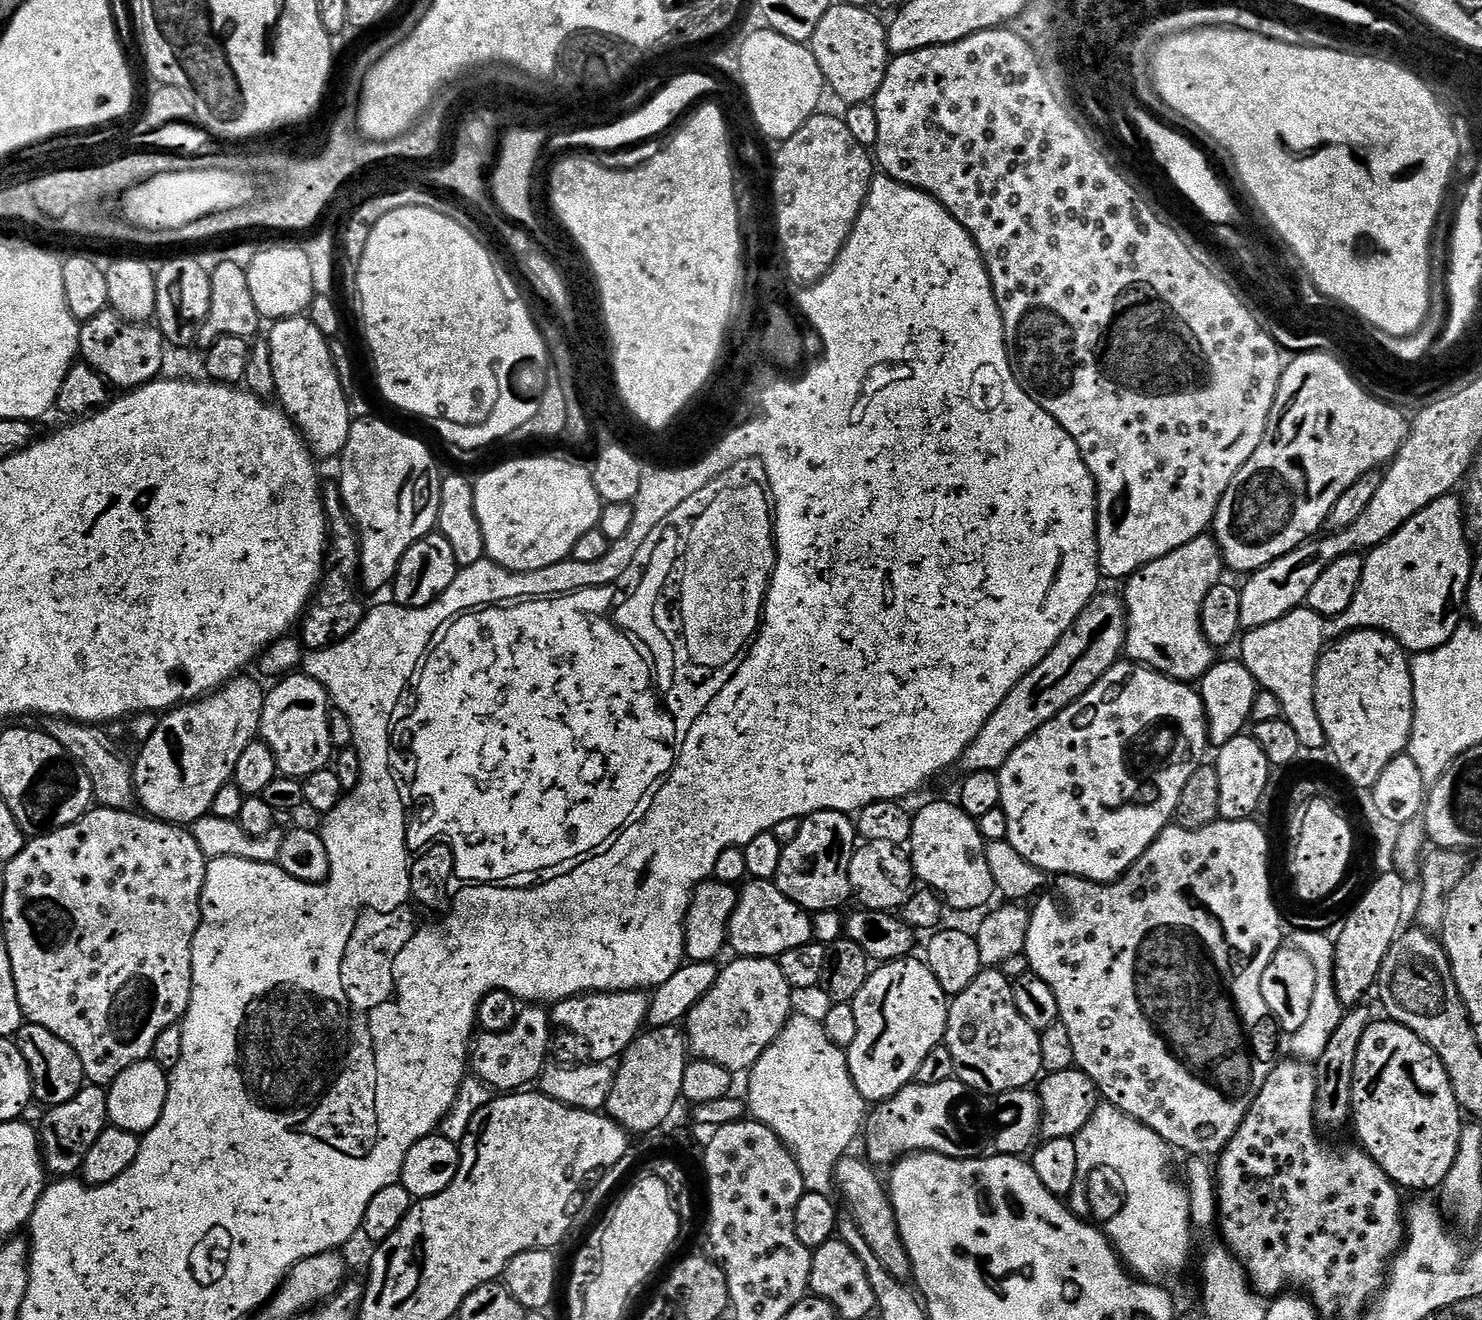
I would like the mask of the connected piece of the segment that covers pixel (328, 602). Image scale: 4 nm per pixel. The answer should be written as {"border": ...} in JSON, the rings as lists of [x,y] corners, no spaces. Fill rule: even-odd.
{"border":[[[332,486],[332,489],[324,492],[324,509],[328,512],[330,525],[326,571],[320,582],[318,599],[309,604],[308,611],[304,613],[298,625],[299,639],[305,649],[313,652],[326,650],[354,634],[354,630],[358,630],[358,626],[363,622],[366,611],[366,603],[364,604],[363,598],[360,597],[360,534],[344,507],[344,501],[340,499],[339,487]]]}

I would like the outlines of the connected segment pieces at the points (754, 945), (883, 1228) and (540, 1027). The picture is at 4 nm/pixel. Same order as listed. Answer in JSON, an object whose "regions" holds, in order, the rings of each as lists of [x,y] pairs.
{"regions":[[[[749,879],[739,889],[736,909],[728,927],[728,944],[736,951],[733,953],[737,957],[779,958],[786,954],[786,950],[811,943],[812,916],[805,908],[786,898],[775,882]]],[[[849,1154],[838,1162],[835,1185],[838,1187],[838,1192],[844,1195],[845,1202],[850,1206],[848,1207],[850,1213],[861,1228],[862,1237],[866,1238],[874,1250],[875,1257],[892,1276],[903,1282],[907,1281],[912,1274],[912,1263],[900,1237],[891,1195],[885,1181],[883,1179],[880,1181],[880,1176],[876,1173],[879,1171],[867,1159],[855,1160],[854,1157],[855,1155]]],[[[544,1006],[521,1007],[520,1016],[505,1032],[481,1031],[475,1037],[470,1048],[470,1068],[479,1080],[485,1080],[489,1088],[500,1094],[511,1094],[527,1089],[539,1081],[540,1073],[544,1071],[544,1065],[549,1063],[548,1047],[552,1044],[552,1032],[554,1025],[549,1009]]]]}

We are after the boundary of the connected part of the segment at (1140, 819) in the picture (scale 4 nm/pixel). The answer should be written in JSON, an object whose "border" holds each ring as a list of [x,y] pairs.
{"border":[[[1118,662],[1110,670],[1106,670],[1103,678],[1089,692],[1082,694],[1070,706],[1066,706],[1046,726],[1042,726],[1006,762],[998,773],[1002,782],[1002,798],[1000,809],[1006,814],[1009,823],[1007,841],[1024,858],[1034,866],[1041,868],[1047,874],[1056,876],[1081,876],[1083,880],[1093,880],[1095,884],[1111,884],[1117,880],[1123,872],[1130,870],[1142,854],[1162,834],[1162,830],[1173,823],[1178,798],[1182,798],[1182,789],[1186,782],[1204,763],[1204,751],[1210,748],[1208,738],[1208,719],[1204,703],[1199,691],[1191,683],[1183,680],[1175,680],[1166,674],[1156,672],[1153,668],[1147,668],[1144,664],[1135,662]]]}

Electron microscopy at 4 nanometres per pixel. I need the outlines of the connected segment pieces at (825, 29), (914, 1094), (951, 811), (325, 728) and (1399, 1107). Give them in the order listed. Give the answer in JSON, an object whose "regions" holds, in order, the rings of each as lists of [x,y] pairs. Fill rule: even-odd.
{"regions":[[[[839,2],[833,3],[826,10],[825,17],[814,30],[810,41],[810,47],[818,66],[824,75],[824,83],[829,89],[832,88],[845,100],[845,105],[867,104],[875,101],[878,90],[888,73],[890,53],[888,51],[888,30],[885,21],[878,17],[868,8],[858,6],[842,6]]],[[[958,1079],[938,1082],[938,1086],[922,1086],[918,1083],[907,1084],[898,1094],[890,1099],[877,1103],[876,1108],[871,1109],[866,1120],[866,1136],[868,1132],[867,1159],[873,1165],[895,1165],[897,1160],[903,1160],[905,1156],[913,1152],[937,1152],[943,1156],[952,1156],[955,1160],[978,1160],[989,1151],[990,1132],[988,1136],[988,1120],[984,1117],[984,1108],[980,1105],[981,1097],[969,1090]]],[[[936,800],[928,804],[912,817],[912,839],[910,841],[910,859],[915,879],[921,885],[932,889],[949,909],[957,908],[960,912],[972,912],[983,904],[993,903],[992,895],[997,895],[994,874],[987,862],[987,843],[980,832],[979,823],[960,809],[959,803],[947,804],[944,800]]],[[[289,674],[283,678],[277,679],[273,684],[276,685],[274,685],[272,689],[270,687],[267,689],[264,698],[264,705],[262,706],[262,718],[260,719],[259,735],[262,737],[264,743],[270,746],[270,750],[276,759],[276,767],[278,769],[279,775],[305,778],[314,774],[316,771],[327,769],[329,765],[333,763],[334,749],[332,746],[332,734],[330,732],[330,724],[332,722],[330,715],[330,697],[327,690],[325,690],[325,688],[322,686],[322,682],[318,682],[316,679],[310,678],[306,674]]],[[[1381,1018],[1380,1021],[1369,1023],[1366,1034],[1362,1034],[1362,1046],[1358,1046],[1358,1062],[1354,1062],[1354,1082],[1352,1083],[1352,1119],[1351,1123],[1356,1124],[1356,1136],[1359,1147],[1363,1148],[1368,1155],[1374,1158],[1374,1162],[1378,1162],[1378,1166],[1382,1166],[1382,1170],[1386,1170],[1386,1174],[1401,1189],[1407,1188],[1434,1188],[1439,1189],[1447,1175],[1450,1174],[1451,1167],[1454,1166],[1454,1160],[1458,1156],[1459,1136],[1465,1126],[1462,1117],[1462,1109],[1459,1102],[1456,1101],[1454,1094],[1454,1086],[1450,1082],[1450,1078],[1446,1074],[1446,1070],[1442,1066],[1442,1062],[1438,1058],[1438,1054],[1434,1054],[1434,1050],[1430,1045],[1418,1038],[1418,1034],[1414,1034],[1406,1026],[1396,1024],[1387,1018]]]]}

